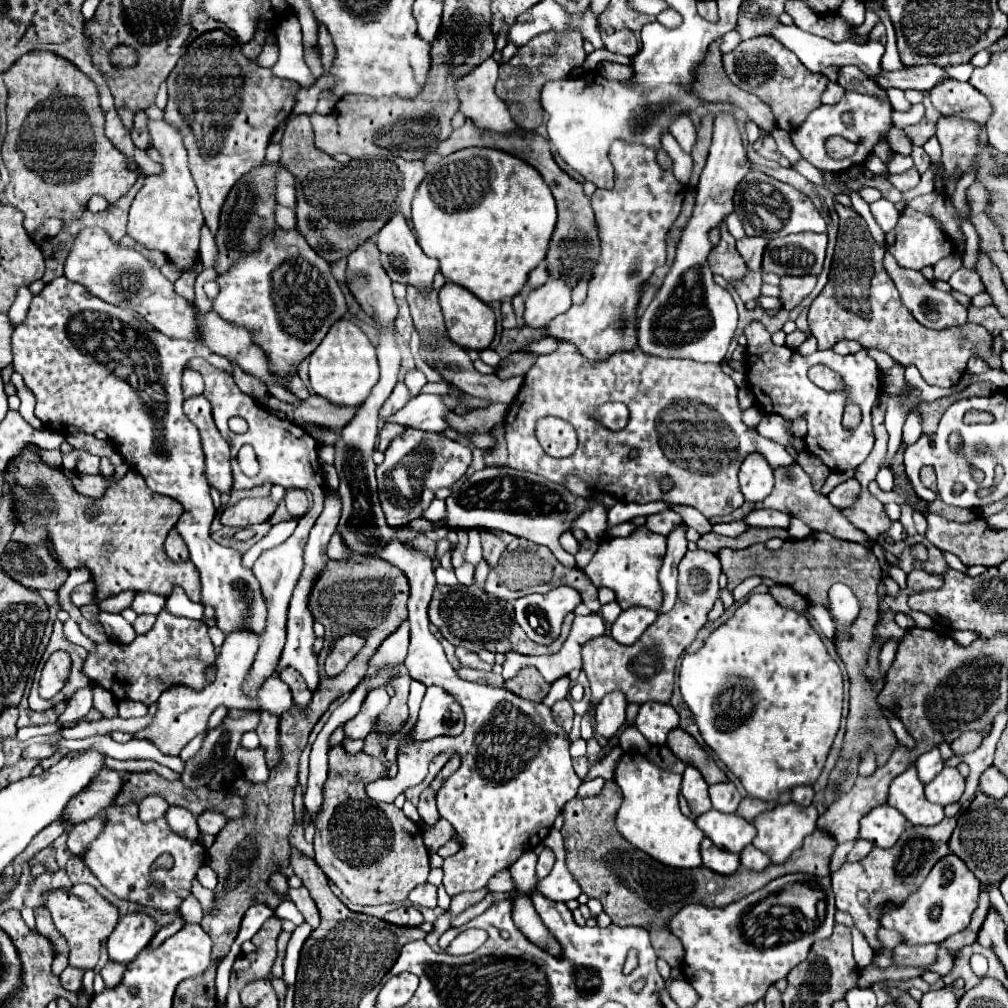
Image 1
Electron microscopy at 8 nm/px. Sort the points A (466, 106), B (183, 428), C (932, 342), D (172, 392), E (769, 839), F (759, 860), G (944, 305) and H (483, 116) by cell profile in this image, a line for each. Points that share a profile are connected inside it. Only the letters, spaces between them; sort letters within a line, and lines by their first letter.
A H
B D
C
E
F
G

